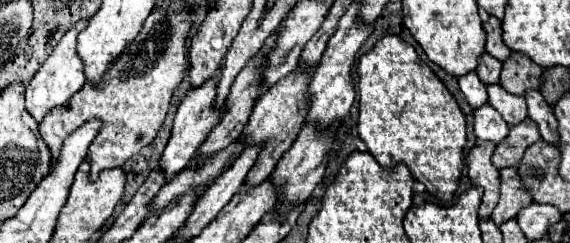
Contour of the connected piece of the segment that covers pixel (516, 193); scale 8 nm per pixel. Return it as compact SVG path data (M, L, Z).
M500 168L500 200L492 212L492 222L496 226L512 220L524 206L528 206L532 198L526 194L522 184L518 182L514 168Z

